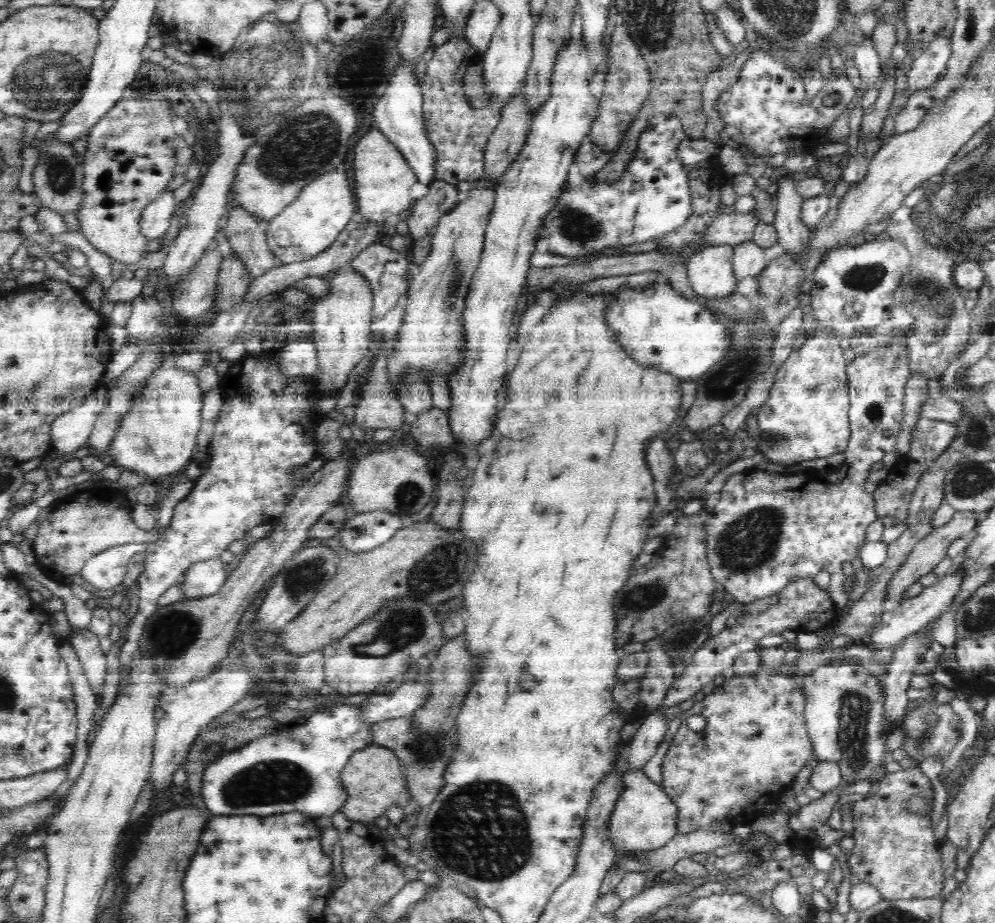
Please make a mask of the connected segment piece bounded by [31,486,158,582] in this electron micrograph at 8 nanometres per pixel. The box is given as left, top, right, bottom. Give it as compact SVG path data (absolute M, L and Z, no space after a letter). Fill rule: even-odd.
M96 486L88 492L70 494L57 501L49 515L42 520L32 544L31 559L39 567L54 570L77 582L85 562L95 554L107 551L119 544L129 542L154 542L157 530L142 530L131 517L131 504L128 497L122 496L119 488L100 488Z

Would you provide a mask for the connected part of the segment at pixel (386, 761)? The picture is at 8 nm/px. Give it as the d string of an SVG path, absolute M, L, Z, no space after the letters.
M374 745L355 751L339 778L347 792L347 801L343 803L341 811L351 821L375 822L379 816L385 816L387 808L393 804L403 809L412 800L401 762L392 750L385 747Z

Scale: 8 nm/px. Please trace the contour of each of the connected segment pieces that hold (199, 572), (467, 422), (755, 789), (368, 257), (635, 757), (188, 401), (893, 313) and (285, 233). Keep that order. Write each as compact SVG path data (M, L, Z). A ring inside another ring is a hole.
M220 557L193 562L180 576L180 600L194 601L216 594L228 574Z
M574 36L574 46L564 46L559 50L555 58L554 68L551 73L551 91L546 102L542 103L537 111L534 111L530 124L530 131L522 150L512 160L510 167L504 172L502 178L496 183L497 198L493 205L493 213L487 224L485 232L485 244L481 261L473 275L469 293L466 297L465 309L460 318L460 328L463 329L463 342L459 352L462 360L456 364L450 378L450 398L452 398L452 410L448 414L450 420L451 435L462 442L464 446L478 444L490 436L495 424L497 412L503 406L503 391L505 378L508 374L506 358L508 358L508 346L510 346L510 329L514 328L514 314L518 306L518 298L525 289L528 272L531 269L530 256L535 250L535 231L539 223L543 221L547 212L555 206L559 199L560 191L568 182L570 166L576 158L578 148L587 140L591 127L586 110L590 108L594 96L588 88L590 78L596 74L596 68L592 66L590 54L586 49L584 38Z
M759 670L752 676L735 676L730 680L724 681L721 686L714 689L711 694L705 696L701 702L694 703L694 705L687 711L682 712L681 724L673 737L669 750L664 756L664 763L662 764L662 789L669 796L671 801L677 806L678 818L677 827L680 833L694 832L695 830L702 829L706 831L726 831L731 832L735 826L751 824L757 821L760 816L763 816L763 808L766 804L778 801L780 796L754 796L754 794L783 794L786 792L786 786L791 788L790 784L794 782L800 773L809 763L809 759L813 756L813 747L811 740L807 733L805 725L805 704L806 696L802 688L798 688L796 678L794 676L782 676L776 672L768 672L766 670ZM690 716L704 716L706 725L703 730L695 732L686 725L686 720Z
M372 243L368 248L361 250L354 260L349 264L356 268L362 276L369 280L370 290L373 294L373 316L382 318L388 314L398 302L403 301L408 290L411 279L407 278L410 272L411 262L404 255L404 252L398 252L390 246L381 243Z
M650 713L638 727L630 746L630 773L642 771L666 736L668 723L661 713Z
M162 365L155 368L135 388L131 409L120 416L114 438L111 438L108 459L121 469L142 470L149 481L160 476L175 479L176 473L185 468L197 450L205 392L193 371Z
M905 205L891 212L886 221L886 238L902 241L911 254L910 266L899 280L898 290L894 291L894 304L884 322L869 333L862 332L849 338L855 356L862 356L876 349L891 348L901 343L911 374L921 374L929 379L939 379L948 368L950 358L960 346L968 342L970 336L970 314L964 308L961 288L954 284L954 260L950 252L938 249L924 241L922 233L914 225L911 209Z
M344 168L322 172L299 190L298 198L267 224L267 245L279 264L298 262L326 250L348 226L357 211L355 194Z

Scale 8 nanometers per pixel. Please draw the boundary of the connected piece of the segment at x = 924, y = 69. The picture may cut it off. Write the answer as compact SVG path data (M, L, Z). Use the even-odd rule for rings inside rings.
M946 37L935 38L925 51L918 53L918 57L906 72L908 97L916 91L928 89L936 84L946 72L950 54L951 38Z

